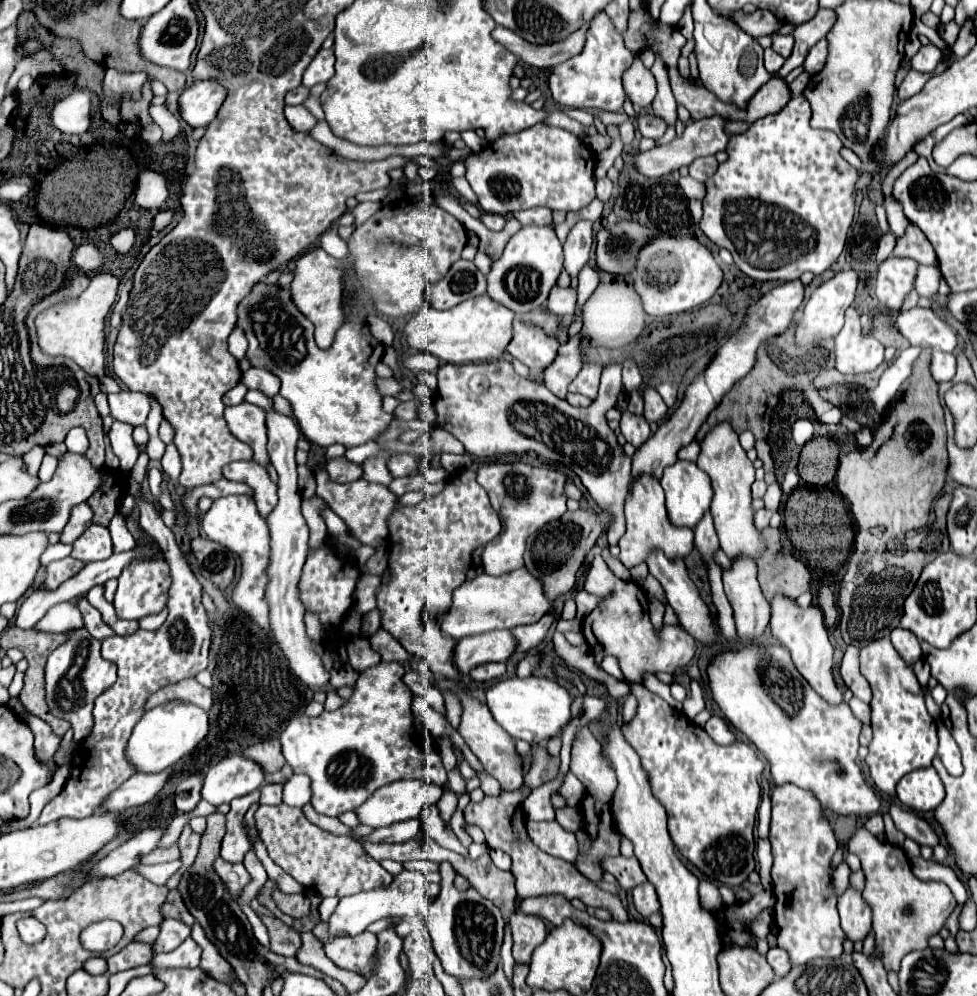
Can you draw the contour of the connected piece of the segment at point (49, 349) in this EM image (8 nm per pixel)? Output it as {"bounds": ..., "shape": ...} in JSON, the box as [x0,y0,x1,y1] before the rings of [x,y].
{"bounds":[35,273,119,376],"shape":[[[110,273],[92,277],[88,288],[79,296],[61,302],[61,308],[49,306],[35,320],[39,348],[49,356],[65,356],[77,362],[91,376],[105,374],[105,318],[115,302],[119,280]]]}

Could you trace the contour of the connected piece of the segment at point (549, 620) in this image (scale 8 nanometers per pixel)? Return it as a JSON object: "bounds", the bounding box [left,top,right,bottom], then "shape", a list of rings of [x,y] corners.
{"bounds":[511,614,555,652],"shape":[[[545,614],[539,622],[529,624],[529,626],[517,626],[515,630],[511,630],[513,638],[517,640],[517,652],[527,652],[535,646],[541,644],[541,640],[545,638],[547,630],[551,628],[555,616],[553,614]]]}

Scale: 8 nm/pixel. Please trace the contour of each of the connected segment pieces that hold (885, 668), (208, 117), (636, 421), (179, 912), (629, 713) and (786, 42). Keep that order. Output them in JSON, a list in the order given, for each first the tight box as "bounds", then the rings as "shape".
[{"bounds":[859,638,937,796],"shape":[[[889,638],[873,640],[871,644],[859,650],[861,674],[867,678],[873,698],[871,698],[871,726],[873,740],[869,744],[869,754],[865,758],[869,766],[869,776],[875,786],[895,796],[895,784],[915,768],[931,766],[933,756],[937,754],[937,726],[925,708],[923,688],[917,682],[913,670],[895,654]]]},{"bounds":[179,82,227,128],"shape":[[[195,82],[181,92],[179,114],[191,128],[207,126],[219,112],[225,94],[227,92],[223,86],[217,86],[217,82]]]},{"bounds":[621,410,651,448],"shape":[[[629,410],[623,412],[623,418],[621,418],[621,432],[625,434],[627,442],[631,442],[631,444],[637,446],[637,448],[651,436],[647,418],[645,418],[645,416],[631,414]]]},{"bounds":[161,890,195,926],"shape":[[[169,890],[169,896],[167,896],[167,900],[165,900],[163,908],[161,908],[161,914],[165,918],[177,918],[177,920],[185,922],[187,926],[193,926],[195,924],[195,918],[185,908],[183,898],[181,898],[181,894],[177,890]]]},{"bounds":[621,696,637,724],"shape":[[[627,696],[625,702],[623,702],[623,712],[621,712],[623,714],[623,722],[629,724],[633,720],[635,712],[637,712],[637,698],[635,696]]]},{"bounds":[771,34,793,58],"shape":[[[771,34],[771,40],[773,40],[773,50],[779,52],[783,58],[787,58],[791,54],[791,48],[793,48],[793,36],[783,36],[783,34]]]}]

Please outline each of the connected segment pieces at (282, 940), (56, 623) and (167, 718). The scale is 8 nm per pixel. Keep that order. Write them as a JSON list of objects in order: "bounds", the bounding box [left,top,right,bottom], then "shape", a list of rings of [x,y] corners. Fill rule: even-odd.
[{"bounds":[261,916,301,956],"shape":[[[261,916],[269,934],[271,950],[281,956],[295,956],[301,948],[301,936],[291,926],[283,924],[279,918],[273,916]]]},{"bounds":[35,602,83,632],"shape":[[[65,602],[65,604],[53,606],[47,612],[47,618],[43,618],[43,622],[39,622],[39,626],[35,628],[45,632],[73,632],[83,628],[83,616],[75,604]]]},{"bounds":[125,700,209,774],"shape":[[[169,700],[165,704],[155,706],[153,710],[147,710],[143,718],[135,724],[125,750],[127,762],[135,768],[135,772],[157,774],[181,760],[183,756],[187,756],[205,738],[207,730],[209,716],[203,708],[181,700]]]}]

